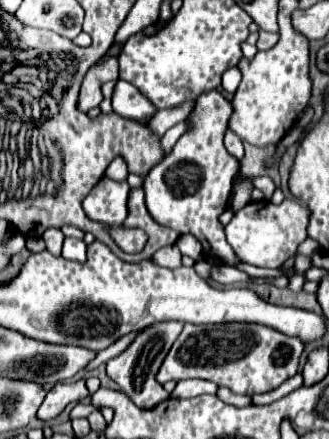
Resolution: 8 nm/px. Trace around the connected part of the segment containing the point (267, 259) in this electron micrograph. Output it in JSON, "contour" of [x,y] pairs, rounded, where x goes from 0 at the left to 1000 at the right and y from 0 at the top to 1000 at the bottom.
{"contour":[[[787,456],[757,460],[757,469],[720,478],[708,501],[684,515],[684,533],[726,597],[751,597],[793,610],[848,610],[897,583],[903,560],[933,542],[933,510],[939,478],[903,456],[860,456],[860,465],[848,469],[812,456]]]}

